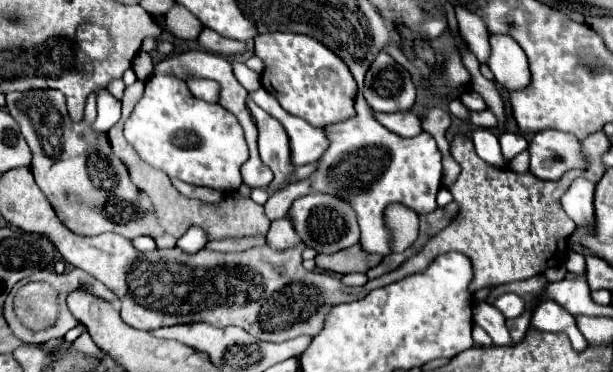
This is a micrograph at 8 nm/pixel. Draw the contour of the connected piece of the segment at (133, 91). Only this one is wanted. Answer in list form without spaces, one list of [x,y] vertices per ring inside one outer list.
[[[136,81],[134,85],[126,87],[126,91],[124,91],[124,95],[121,99],[120,123],[110,129],[110,143],[112,143],[114,155],[120,157],[120,159],[128,165],[130,177],[132,177],[132,181],[136,183],[136,187],[138,187],[138,189],[144,189],[144,191],[150,195],[160,225],[162,225],[168,233],[172,233],[174,237],[182,237],[182,235],[186,233],[186,229],[192,227],[192,225],[204,227],[206,233],[208,233],[208,239],[248,237],[248,235],[264,235],[264,233],[268,233],[270,221],[268,221],[268,217],[264,215],[264,207],[258,205],[258,203],[254,203],[252,199],[246,199],[246,197],[242,197],[240,193],[228,193],[228,195],[224,197],[224,201],[218,203],[218,205],[208,205],[208,203],[202,203],[202,201],[196,201],[196,199],[188,199],[188,197],[184,197],[184,195],[170,183],[168,175],[164,175],[162,171],[154,169],[154,167],[148,165],[144,159],[140,159],[140,155],[136,153],[136,149],[124,139],[122,127],[124,127],[126,119],[130,117],[134,105],[140,101],[142,93],[144,93],[144,81]]]

